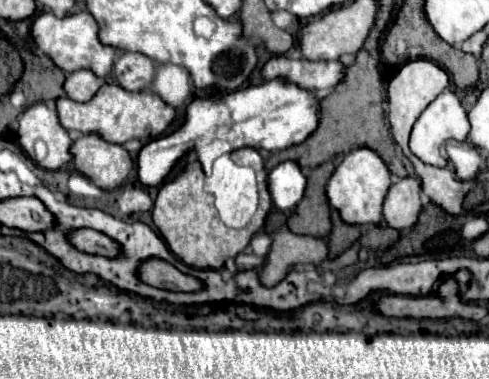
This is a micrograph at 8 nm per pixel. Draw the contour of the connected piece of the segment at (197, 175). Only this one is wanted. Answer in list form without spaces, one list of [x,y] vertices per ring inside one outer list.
[[[244,147],[244,149],[234,151],[230,157],[238,165],[254,167],[254,171],[258,175],[258,193],[260,193],[258,211],[256,211],[254,219],[244,229],[230,229],[218,219],[218,213],[214,207],[214,195],[210,195],[202,189],[204,187],[204,171],[200,169],[198,161],[190,163],[176,179],[166,181],[158,191],[156,205],[152,211],[154,225],[158,227],[160,235],[168,243],[170,251],[174,255],[178,255],[190,267],[220,269],[228,257],[234,257],[240,251],[244,251],[248,247],[252,235],[264,225],[264,217],[272,205],[272,199],[268,193],[268,183],[266,183],[266,173],[264,173],[264,159],[258,155],[258,151]]]

